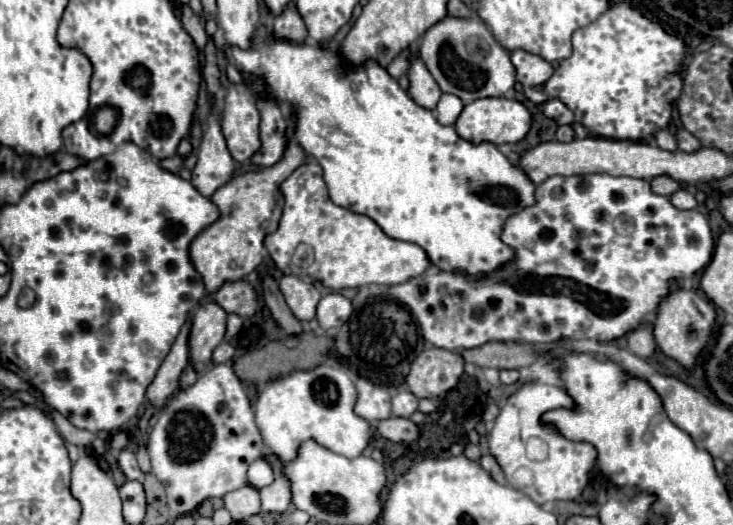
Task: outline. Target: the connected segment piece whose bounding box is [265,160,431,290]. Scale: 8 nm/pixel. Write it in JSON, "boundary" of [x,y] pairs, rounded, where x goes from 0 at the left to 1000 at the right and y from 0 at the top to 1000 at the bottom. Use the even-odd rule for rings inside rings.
{"boundary":[[[430,305],[408,316],[383,350],[383,366],[389,389],[381,434],[362,453],[362,472],[383,518],[394,518],[400,510],[397,484],[405,465],[422,465],[430,476],[430,503],[408,514],[408,522],[419,522],[454,552],[492,549],[503,541],[547,541],[555,530],[574,526],[588,507],[588,495],[574,469],[536,457],[525,450],[503,411],[482,408],[479,400],[454,389],[438,316]]]}

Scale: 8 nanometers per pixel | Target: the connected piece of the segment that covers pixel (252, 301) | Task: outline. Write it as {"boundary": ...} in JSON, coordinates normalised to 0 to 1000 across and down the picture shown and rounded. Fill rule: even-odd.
{"boundary":[[[334,533],[304,541],[299,549],[299,556],[293,560],[293,575],[302,579],[310,598],[329,594],[329,602],[334,602],[334,606],[345,602],[348,598],[348,587],[351,587],[348,552]]]}

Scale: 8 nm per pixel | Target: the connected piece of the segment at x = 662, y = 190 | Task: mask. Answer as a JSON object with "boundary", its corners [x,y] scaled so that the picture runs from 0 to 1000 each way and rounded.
{"boundary":[[[896,335],[888,343],[888,358],[891,358],[891,366],[896,366],[902,373],[915,373],[929,358],[929,350],[913,335]]]}

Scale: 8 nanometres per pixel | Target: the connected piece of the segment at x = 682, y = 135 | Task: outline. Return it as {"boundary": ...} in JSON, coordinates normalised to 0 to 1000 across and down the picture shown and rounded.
{"boundary":[[[926,244],[924,255],[921,255],[921,263],[924,263],[924,278],[929,286],[935,286],[935,290],[945,290],[945,286],[951,286],[956,278],[954,267],[943,251],[937,251],[935,244]]]}

